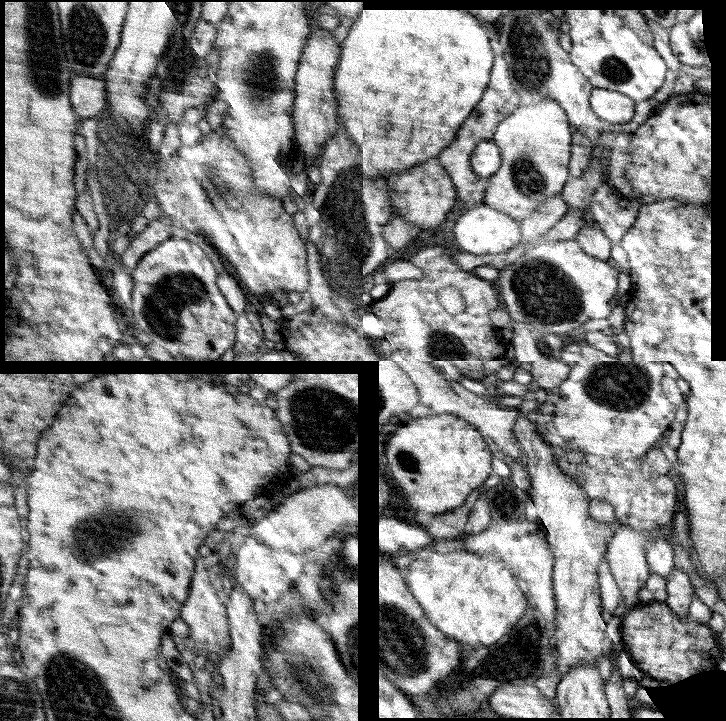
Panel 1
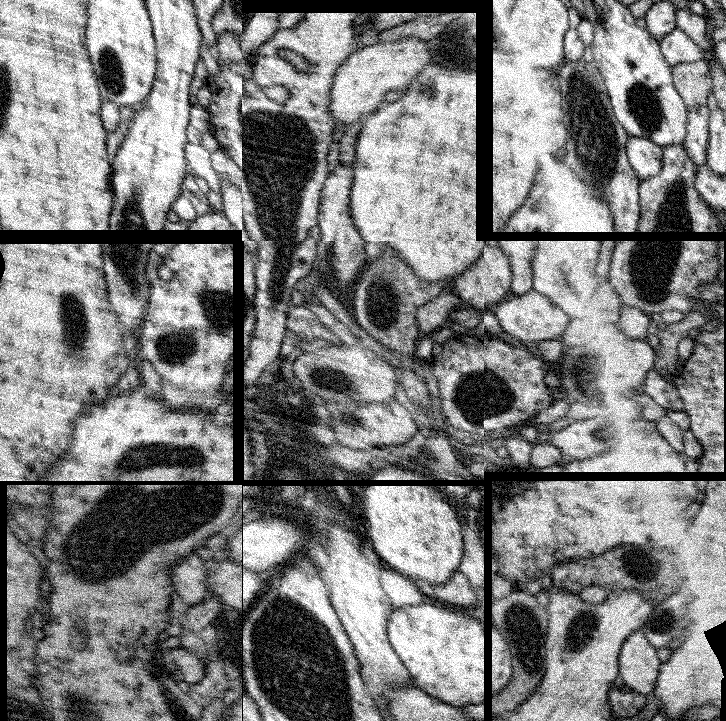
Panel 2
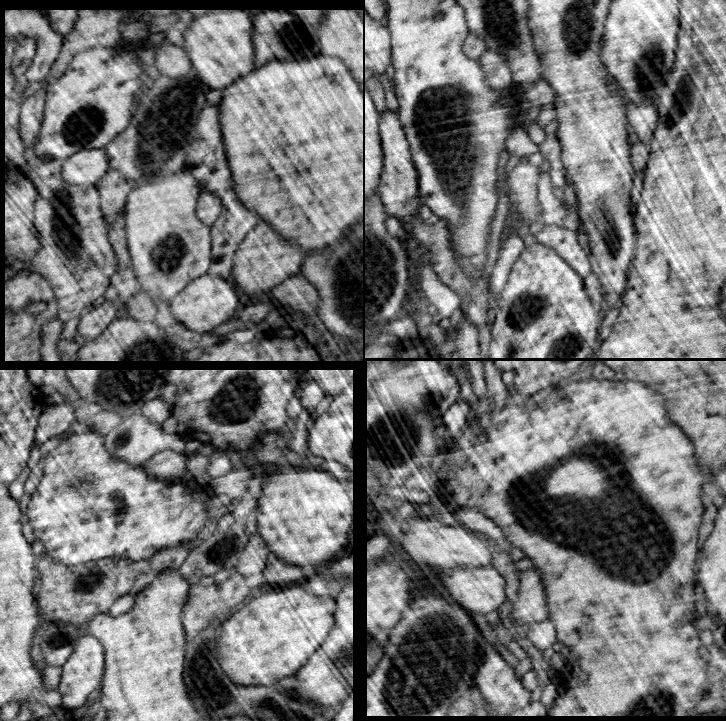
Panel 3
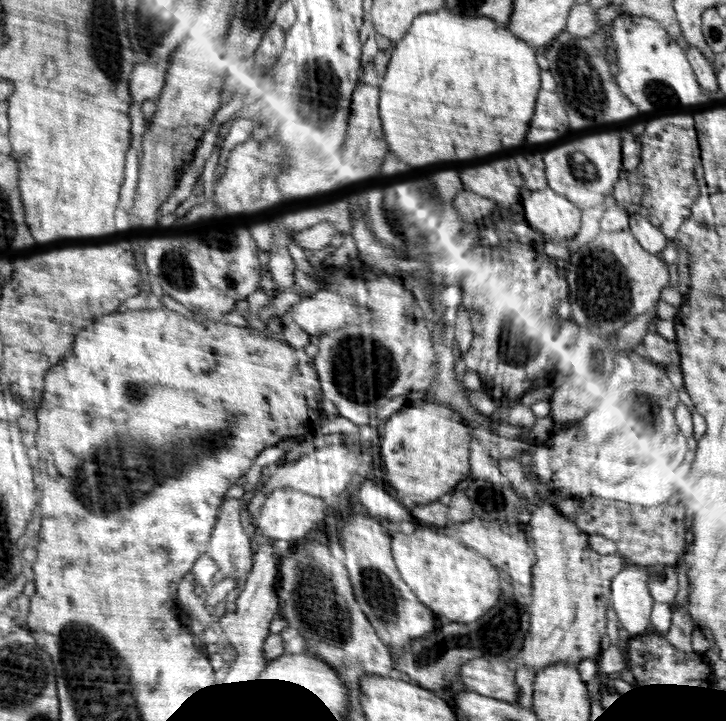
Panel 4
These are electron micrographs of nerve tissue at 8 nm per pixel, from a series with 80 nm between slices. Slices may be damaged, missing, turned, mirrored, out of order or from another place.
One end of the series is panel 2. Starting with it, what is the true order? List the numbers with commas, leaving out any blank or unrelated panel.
2, 3, 4, 1

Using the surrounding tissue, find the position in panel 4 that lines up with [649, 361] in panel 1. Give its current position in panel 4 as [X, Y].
[667, 389]

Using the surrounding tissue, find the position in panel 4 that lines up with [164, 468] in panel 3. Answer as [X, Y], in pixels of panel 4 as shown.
[566, 414]

